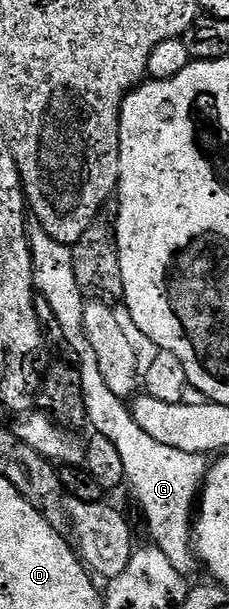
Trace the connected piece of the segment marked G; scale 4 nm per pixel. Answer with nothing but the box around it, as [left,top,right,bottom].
[28,223,209,575]

